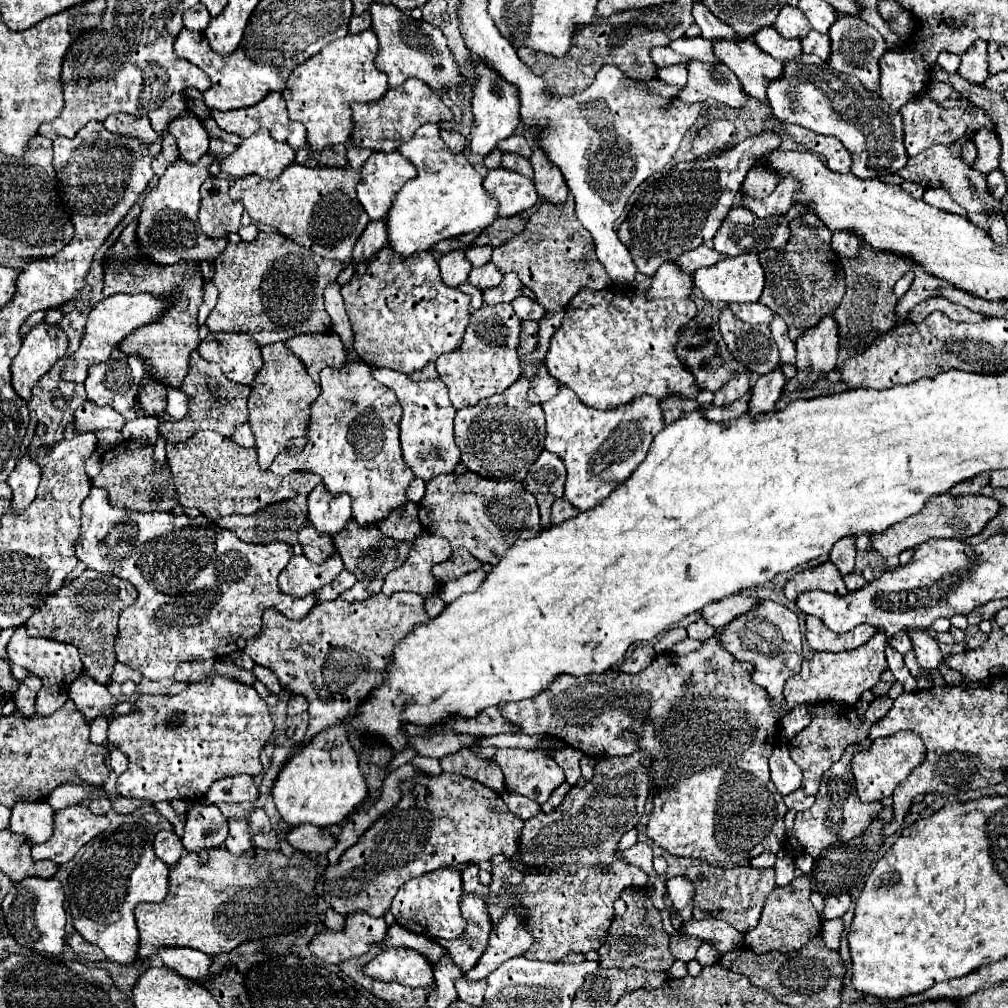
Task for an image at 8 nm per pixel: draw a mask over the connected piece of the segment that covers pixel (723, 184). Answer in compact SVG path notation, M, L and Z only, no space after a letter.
M768 130L760 136L746 138L720 156L674 164L668 172L654 180L640 194L626 220L618 228L618 236L626 244L626 248L630 248L638 272L654 276L660 264L690 250L694 242L698 246L710 242L720 228L720 222L734 206L744 176L756 164L756 156L764 156L764 152L776 150L778 144L778 134Z

